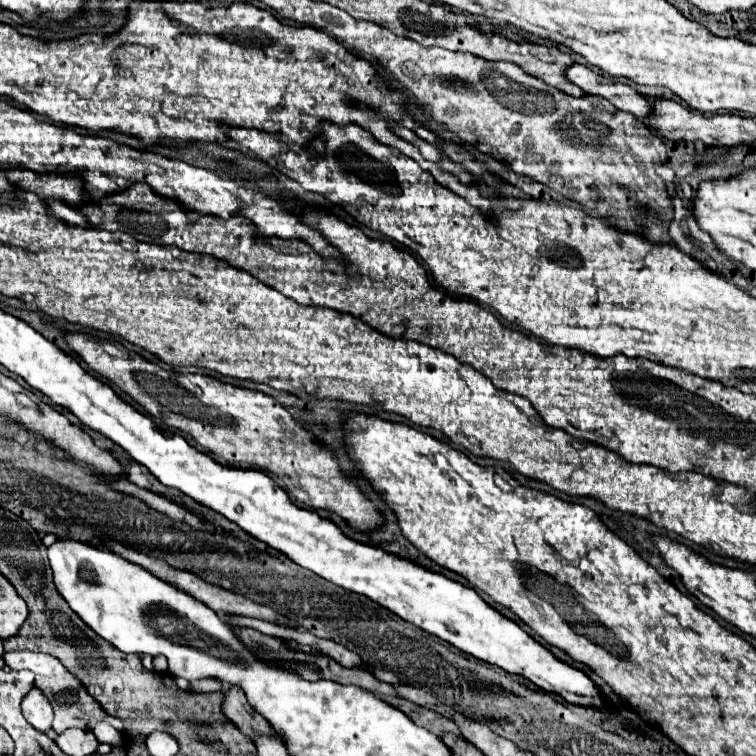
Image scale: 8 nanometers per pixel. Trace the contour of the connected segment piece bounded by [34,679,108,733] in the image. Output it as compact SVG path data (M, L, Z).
M36 679L34 685L54 707L52 729L56 733L62 733L68 727L92 729L96 723L108 719L108 713L78 679Z

